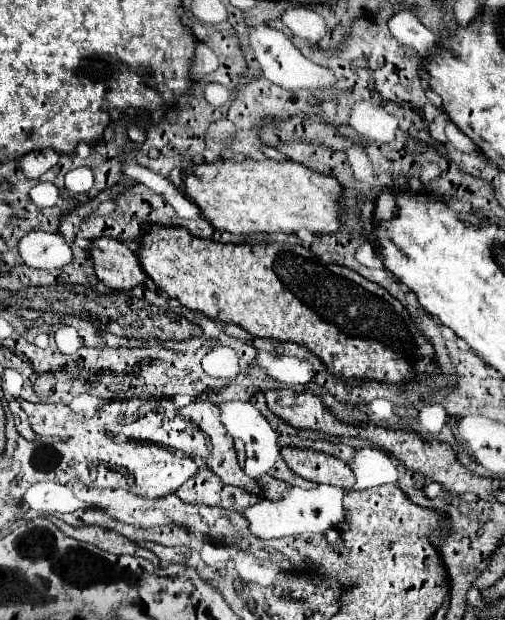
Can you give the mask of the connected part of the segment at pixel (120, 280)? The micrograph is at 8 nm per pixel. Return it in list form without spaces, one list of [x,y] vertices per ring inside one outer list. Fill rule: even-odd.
[[[111,237],[91,239],[89,259],[95,275],[111,289],[133,289],[145,281],[137,255],[123,241]]]

